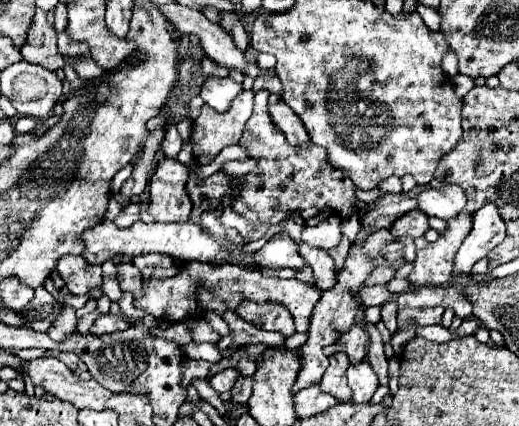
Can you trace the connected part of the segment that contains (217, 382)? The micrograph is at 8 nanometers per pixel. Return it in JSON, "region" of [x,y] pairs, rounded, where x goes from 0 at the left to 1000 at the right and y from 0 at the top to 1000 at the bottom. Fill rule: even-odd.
{"region":[[[434,866],[434,871],[418,876],[418,880],[407,880],[403,904],[426,927],[430,918],[441,918],[449,908],[453,890],[457,890],[457,866]]]}

